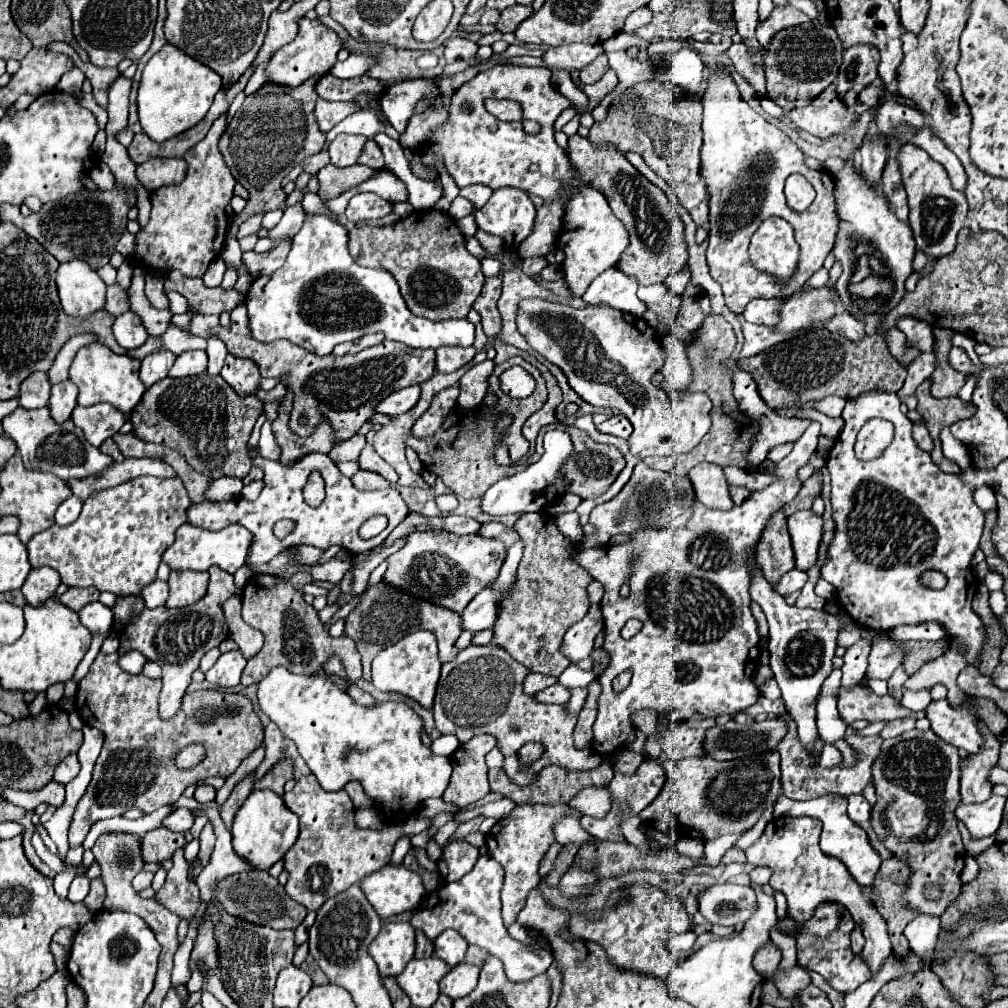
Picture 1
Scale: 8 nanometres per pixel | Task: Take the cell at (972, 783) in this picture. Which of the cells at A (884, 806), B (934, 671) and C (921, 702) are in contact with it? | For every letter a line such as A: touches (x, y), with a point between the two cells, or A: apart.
A: touches (958, 781)
B: apart
C: apart

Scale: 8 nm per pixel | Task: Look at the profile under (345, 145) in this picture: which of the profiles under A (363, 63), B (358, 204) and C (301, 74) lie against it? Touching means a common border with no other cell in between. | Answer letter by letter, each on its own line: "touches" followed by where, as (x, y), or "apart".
A: apart
B: apart
C: apart

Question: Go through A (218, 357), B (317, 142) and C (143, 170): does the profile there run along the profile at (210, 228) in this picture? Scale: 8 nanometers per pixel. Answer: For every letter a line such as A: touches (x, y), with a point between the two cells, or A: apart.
A: apart
B: touches (223, 156)
C: touches (177, 183)

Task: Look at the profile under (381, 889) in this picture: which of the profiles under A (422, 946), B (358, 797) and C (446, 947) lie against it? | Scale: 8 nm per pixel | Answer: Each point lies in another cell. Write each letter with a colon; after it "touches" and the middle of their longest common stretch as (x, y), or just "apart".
A: apart
B: apart
C: apart

